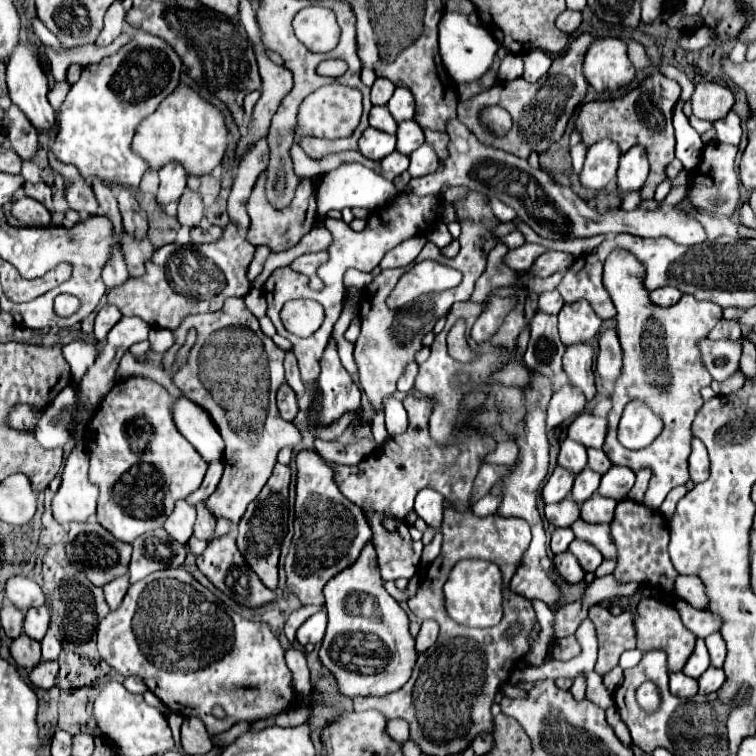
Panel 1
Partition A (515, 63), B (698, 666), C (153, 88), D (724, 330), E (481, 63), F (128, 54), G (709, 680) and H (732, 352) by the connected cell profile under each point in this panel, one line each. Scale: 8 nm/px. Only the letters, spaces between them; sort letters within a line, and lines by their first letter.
A
B
C F
D
E
G
H

